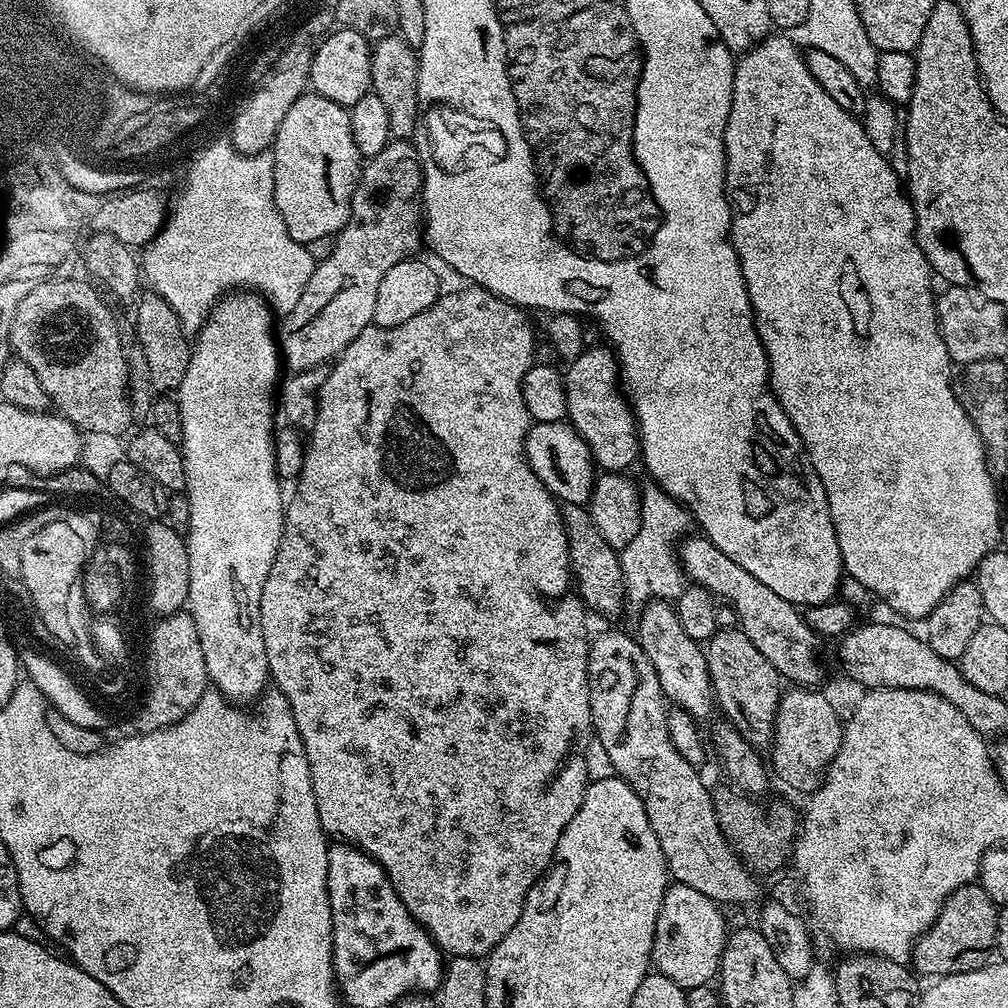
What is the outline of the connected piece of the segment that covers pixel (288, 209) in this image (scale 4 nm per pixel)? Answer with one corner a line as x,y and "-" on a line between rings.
307,91
286,110
270,149
274,162
274,202
290,238
307,246
314,238
335,236
352,212
352,195
360,180
362,157
350,134
348,108

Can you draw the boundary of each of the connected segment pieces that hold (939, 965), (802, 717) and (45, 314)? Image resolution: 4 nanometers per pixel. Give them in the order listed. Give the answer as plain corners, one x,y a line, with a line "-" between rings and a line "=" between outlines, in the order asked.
979,882
963,884
944,900
942,910
933,924
920,935
912,950
911,967
921,977
939,978
978,970
989,963
996,946
996,913
998,906
982,890
=
792,688
780,698
773,724
772,762
773,773
788,788
796,792
810,794
816,791
828,765
837,754
841,745
843,723
833,704
822,694
808,688
=
84,280
48,281
34,286
34,290
18,302
18,310
12,320
10,348
19,360
34,370
51,407
81,433
98,431
123,437
133,427
134,417
129,404
126,361
122,358
118,320
112,317
103,298
91,288
92,284

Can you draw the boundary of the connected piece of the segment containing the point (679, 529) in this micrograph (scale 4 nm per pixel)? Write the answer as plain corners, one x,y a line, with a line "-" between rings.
648,482
640,492
640,529
630,546
619,549
624,594
629,605
643,606
649,600
675,602
684,593
686,577
674,549
689,531
690,513
672,496
667,496
655,482

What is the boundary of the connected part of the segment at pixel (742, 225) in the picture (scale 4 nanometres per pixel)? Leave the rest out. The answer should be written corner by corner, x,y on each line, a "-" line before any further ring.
769,34
755,44
749,52
743,53
736,60
736,73
734,74
734,90
732,91
732,105
730,106
730,118
726,122
726,134
724,135
724,192
728,195
728,205
732,215
732,245
738,254
738,262
742,268
742,278
746,282
748,297
752,303
752,316
756,320
756,329
760,335
762,346
768,355
768,383
772,393
776,395
776,401
782,406
782,410
790,418
794,430
799,434
800,440
804,443
804,448
808,452
810,462
826,490
826,498
830,506
830,518
834,522
834,534
838,538
838,550
840,551
840,563
843,571
848,572
864,588
869,588
876,596
881,596
894,611
900,616
909,616
917,622
923,621
932,611
938,602
942,602
944,595
951,590
953,586
959,584
961,580
967,580
975,573
976,567
986,558
988,552
997,547
1000,539
1000,500
996,497
997,481
993,480
988,463
984,457
984,443
978,434
978,430
973,423
964,420
964,412
960,412
956,389
954,387
954,363
948,355
944,336
940,333
940,319
936,316
936,298
937,293
932,288
934,273
924,252
920,249
920,244
916,240
916,215
912,209
912,201
906,195
902,187
901,177
898,172
888,163
888,157
883,152
874,150
870,143
870,138
866,138
866,130
863,123
857,117
851,116
818,82
814,82
814,74
806,66
801,49
796,49
796,44
791,40
788,34

